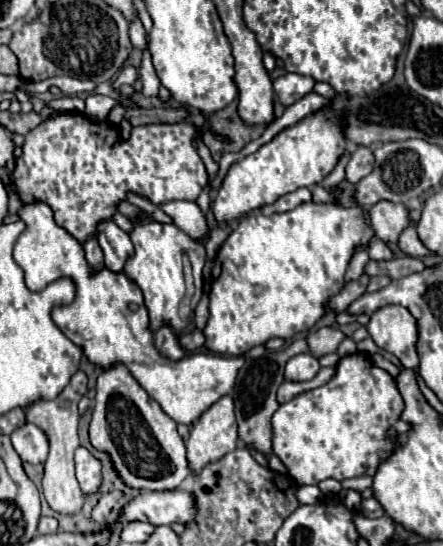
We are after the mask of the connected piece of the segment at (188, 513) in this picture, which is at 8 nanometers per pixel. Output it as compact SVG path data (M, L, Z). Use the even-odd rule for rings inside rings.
M143 490L135 496L127 506L123 506L121 514L115 522L149 522L155 526L173 524L173 522L189 522L195 516L193 498L189 492L173 490L173 492L149 492Z

